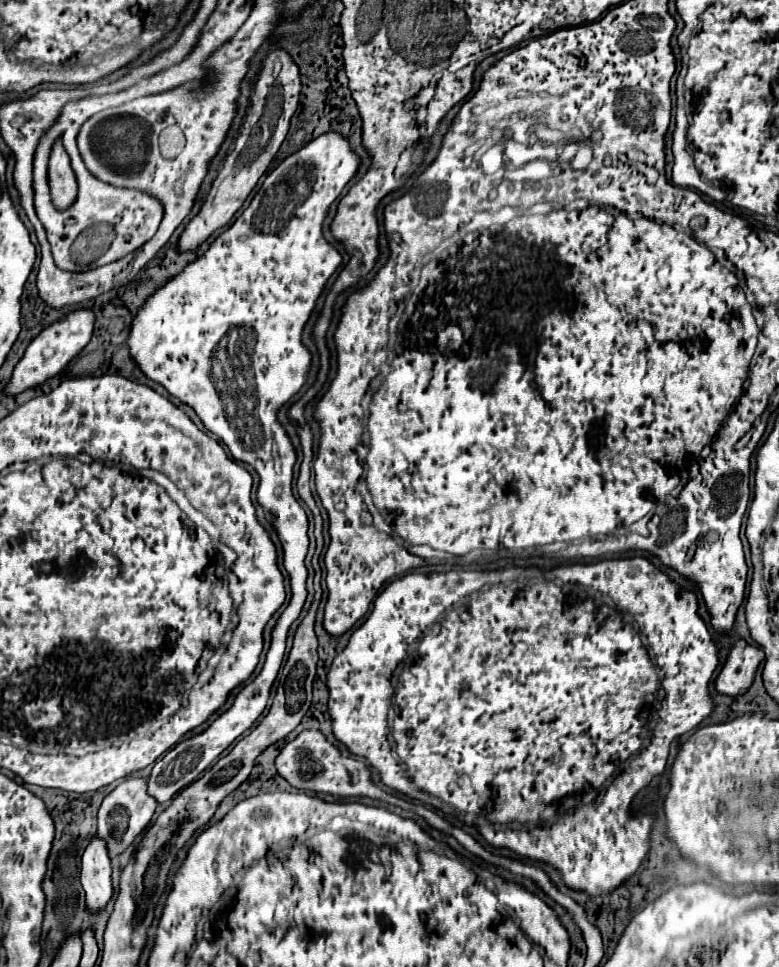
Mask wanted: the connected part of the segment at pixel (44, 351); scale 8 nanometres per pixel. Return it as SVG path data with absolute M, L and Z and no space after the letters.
M79 308L69 312L65 318L53 322L51 326L43 328L35 340L31 340L31 344L27 346L23 358L17 362L9 382L3 388L5 396L17 396L25 390L37 388L41 384L45 384L47 380L55 378L57 374L61 374L79 354L81 350L89 344L91 334L93 334L93 326L95 326L95 314L91 308Z

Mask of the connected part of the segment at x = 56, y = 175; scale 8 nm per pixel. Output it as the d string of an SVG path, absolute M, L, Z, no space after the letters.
M59 142L51 152L51 196L55 198L55 206L63 210L63 206L71 206L75 200L75 174L67 162L67 154Z

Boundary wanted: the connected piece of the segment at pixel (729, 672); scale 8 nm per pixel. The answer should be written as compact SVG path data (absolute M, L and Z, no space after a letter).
M743 640L735 642L721 674L717 676L715 688L721 694L729 694L729 696L747 692L753 682L755 670L761 662L763 662L763 652L757 646L749 646Z

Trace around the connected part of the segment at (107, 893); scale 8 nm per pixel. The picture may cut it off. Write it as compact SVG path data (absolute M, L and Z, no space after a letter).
M93 838L83 854L81 884L87 894L87 908L93 914L101 914L113 896L113 884L107 846L99 838Z

